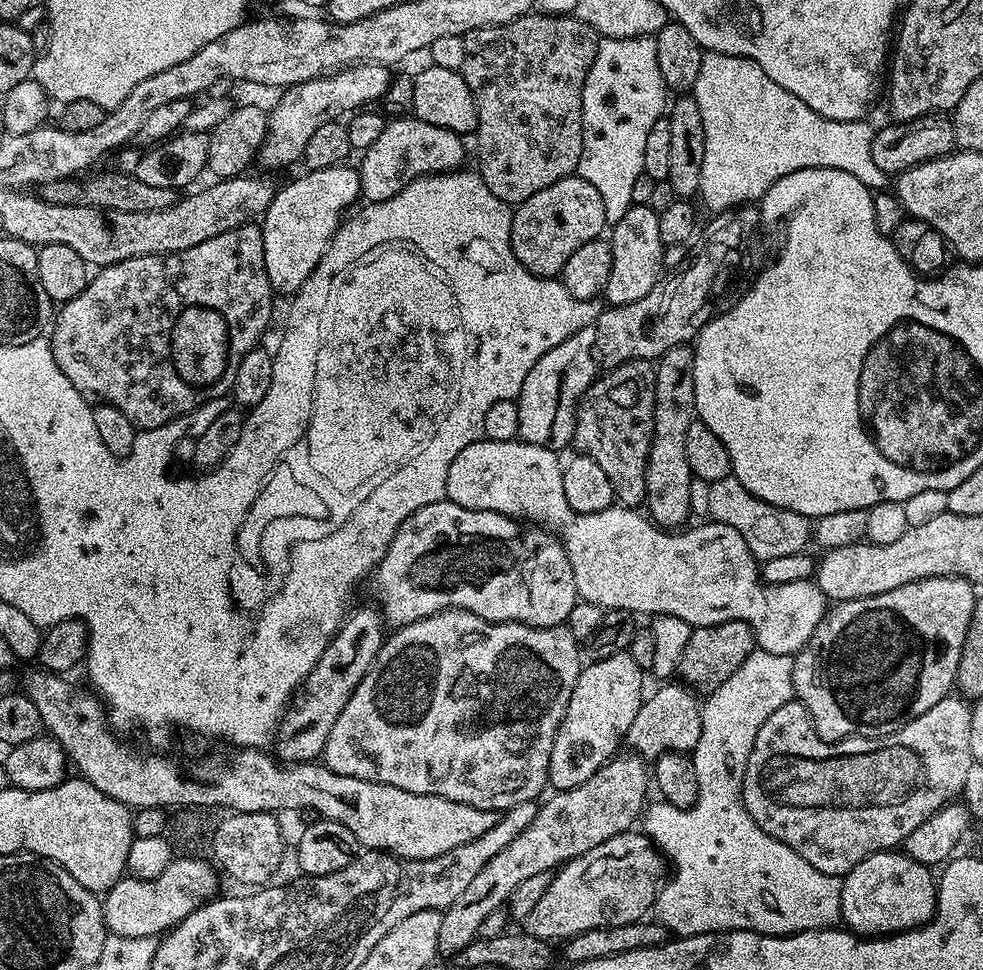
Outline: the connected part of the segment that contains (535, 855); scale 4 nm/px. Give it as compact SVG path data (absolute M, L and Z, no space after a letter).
M620 754L609 760L594 775L586 778L582 786L553 791L553 796L540 804L538 814L534 814L534 822L530 822L530 826L526 826L526 830L522 830L522 834L518 834L518 838L514 838L514 842L510 842L506 850L498 850L498 854L494 854L494 858L490 858L490 862L486 862L486 866L482 866L482 870L474 874L470 886L466 886L466 890L462 890L458 898L454 898L449 908L443 909L438 933L438 949L441 953L455 954L470 946L470 942L479 936L479 926L485 921L486 914L501 907L514 890L514 886L518 886L518 882L534 878L534 874L559 869L568 861L594 850L594 846L602 846L602 842L629 831L635 825L632 823L641 819L649 799L647 796L648 784L650 788L650 768L641 757L635 754L624 755Z

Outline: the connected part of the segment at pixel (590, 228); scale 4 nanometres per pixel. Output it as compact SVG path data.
M573 174L554 182L554 186L546 186L546 190L538 190L538 194L530 194L530 198L515 205L512 214L512 249L516 260L522 262L526 270L536 276L556 278L563 273L566 258L570 258L578 246L601 239L607 224L606 210L598 190L594 190L594 186L590 186L590 182L578 174Z

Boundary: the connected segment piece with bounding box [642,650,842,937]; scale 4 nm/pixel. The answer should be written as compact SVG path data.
M759 650L751 652L746 658L746 662L742 662L742 666L738 666L738 670L734 670L734 674L730 674L730 678L726 678L726 682L722 682L722 686L718 686L703 701L700 709L702 734L698 738L698 746L692 749L690 753L694 762L694 770L698 770L698 798L688 808L679 808L667 802L649 803L643 813L642 831L644 835L649 836L652 843L670 861L670 875L660 891L656 893L654 916L659 923L663 924L677 937L697 936L707 932L760 932L764 936L791 936L793 932L809 932L819 928L830 928L840 920L840 907L842 906L841 877L822 874L822 870L814 870L814 866L810 866L810 862L806 862L806 858L802 858L797 852L790 850L790 846L778 842L778 838L766 834L766 830L762 830L762 826L758 826L758 822L754 822L754 818L750 818L750 814L744 805L744 775L746 774L746 766L750 762L750 754L754 750L754 742L758 738L758 730L762 726L762 722L766 722L766 718L770 718L770 714L774 714L774 710L778 710L778 706L786 706L786 702L793 699L793 674L793 657L770 654Z

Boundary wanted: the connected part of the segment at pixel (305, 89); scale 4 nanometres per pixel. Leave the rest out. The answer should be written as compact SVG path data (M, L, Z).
M376 63L354 64L301 84L294 84L268 112L268 133L258 153L258 164L264 168L282 168L299 161L306 150L310 134L331 120L340 120L343 112L355 113L371 100L379 101L388 88L390 72Z

